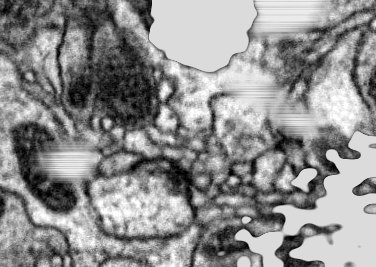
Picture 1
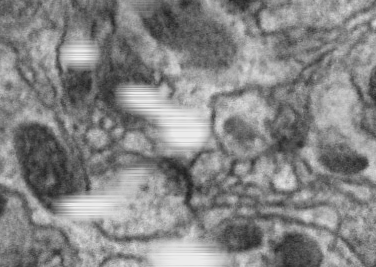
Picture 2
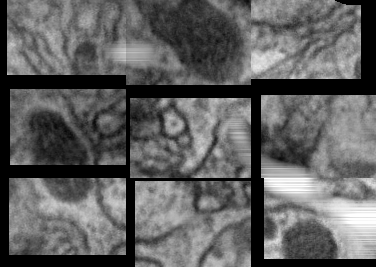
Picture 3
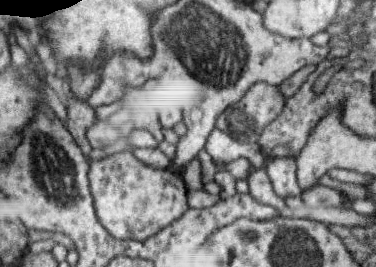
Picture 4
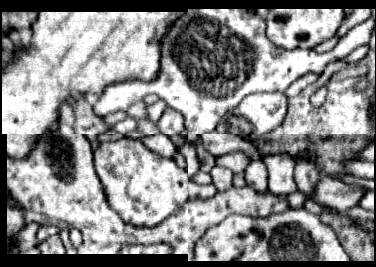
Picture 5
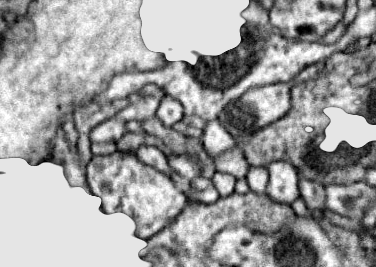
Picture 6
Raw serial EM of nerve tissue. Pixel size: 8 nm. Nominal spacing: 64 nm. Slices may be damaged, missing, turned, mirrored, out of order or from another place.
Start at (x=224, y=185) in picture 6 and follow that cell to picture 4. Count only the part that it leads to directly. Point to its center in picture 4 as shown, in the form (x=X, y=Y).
(x=227, y=183)

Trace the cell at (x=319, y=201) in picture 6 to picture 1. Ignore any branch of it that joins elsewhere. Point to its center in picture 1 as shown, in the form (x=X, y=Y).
(x=338, y=139)

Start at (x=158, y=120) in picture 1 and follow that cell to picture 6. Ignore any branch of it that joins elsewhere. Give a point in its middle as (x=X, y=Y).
(x=170, y=111)

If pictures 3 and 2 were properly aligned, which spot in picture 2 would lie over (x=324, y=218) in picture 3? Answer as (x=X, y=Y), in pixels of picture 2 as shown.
(x=311, y=227)

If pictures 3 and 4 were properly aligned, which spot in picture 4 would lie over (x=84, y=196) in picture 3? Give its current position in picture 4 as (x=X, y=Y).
(x=76, y=208)

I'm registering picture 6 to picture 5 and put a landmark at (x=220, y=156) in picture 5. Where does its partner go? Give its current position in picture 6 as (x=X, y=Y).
(x=222, y=162)

